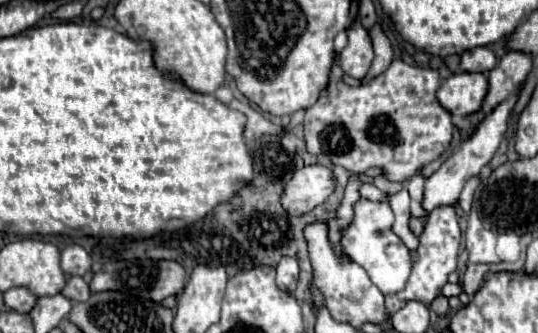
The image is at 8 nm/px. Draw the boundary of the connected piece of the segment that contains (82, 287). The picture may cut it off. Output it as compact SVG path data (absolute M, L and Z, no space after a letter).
M69 277L65 289L61 291L71 303L79 303L79 301L87 301L87 297L91 295L89 293L89 287L87 283L81 279L81 277Z

